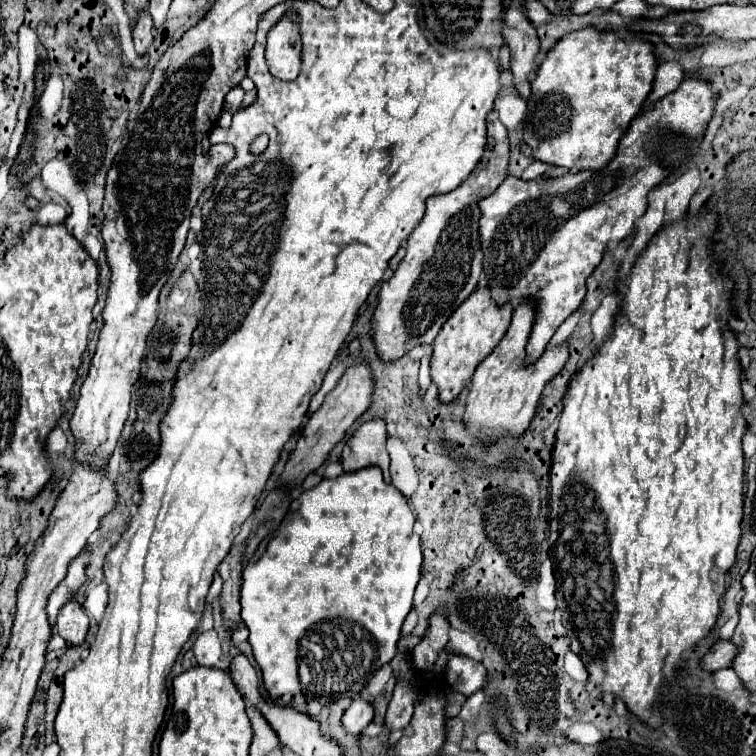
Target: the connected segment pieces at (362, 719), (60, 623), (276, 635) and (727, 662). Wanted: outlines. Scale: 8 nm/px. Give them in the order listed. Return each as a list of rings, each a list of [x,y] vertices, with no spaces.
[[[355,696],[351,706],[345,710],[343,714],[343,728],[347,734],[361,734],[363,728],[373,720],[373,706],[365,700],[361,700],[361,696]]]
[[[77,600],[67,602],[57,616],[57,624],[55,624],[57,632],[65,638],[65,642],[69,646],[77,646],[83,644],[87,630],[89,630],[89,618],[83,610],[83,606]]]
[[[375,468],[347,472],[347,474],[341,474],[333,480],[321,480],[315,488],[303,492],[299,498],[295,498],[291,502],[289,514],[285,516],[285,520],[279,526],[279,530],[275,532],[275,536],[267,542],[265,550],[259,556],[255,556],[253,560],[249,560],[247,566],[243,568],[241,618],[249,628],[249,644],[253,648],[255,660],[257,660],[259,668],[265,670],[263,672],[263,684],[265,684],[265,676],[269,676],[271,680],[267,680],[267,682],[271,682],[271,684],[279,682],[283,688],[293,688],[293,690],[301,692],[299,666],[297,666],[299,642],[307,650],[313,650],[313,652],[321,650],[323,652],[323,656],[321,656],[321,698],[327,698],[327,700],[337,700],[337,698],[345,698],[345,694],[361,692],[367,686],[367,682],[373,678],[373,674],[383,664],[393,660],[393,656],[397,652],[397,640],[399,640],[401,624],[413,608],[413,592],[415,592],[417,582],[421,578],[421,540],[413,532],[413,522],[415,522],[415,516],[413,516],[413,512],[407,504],[407,498],[393,484],[385,484],[383,476]]]
[[[717,640],[713,648],[703,656],[703,668],[709,672],[717,672],[721,668],[731,666],[733,658],[739,654],[739,646],[735,646],[731,640]]]

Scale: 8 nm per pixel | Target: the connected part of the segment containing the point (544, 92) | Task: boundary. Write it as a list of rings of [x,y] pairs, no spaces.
[[[587,26],[583,30],[565,34],[551,48],[551,52],[547,54],[547,58],[543,60],[543,64],[537,70],[537,78],[531,82],[531,102],[527,102],[527,116],[523,120],[523,126],[525,126],[523,140],[531,146],[533,158],[535,160],[541,160],[541,162],[547,162],[547,164],[553,164],[553,166],[563,166],[563,168],[569,168],[569,170],[573,170],[573,168],[575,170],[599,170],[599,168],[607,166],[607,162],[611,162],[611,156],[615,156],[615,150],[617,150],[619,140],[629,130],[631,120],[643,110],[643,106],[645,106],[645,102],[647,102],[647,98],[649,98],[649,94],[653,90],[655,72],[657,72],[657,58],[655,58],[653,46],[649,42],[622,40],[617,38],[617,34],[613,30],[605,32],[605,30],[597,30],[595,26]]]

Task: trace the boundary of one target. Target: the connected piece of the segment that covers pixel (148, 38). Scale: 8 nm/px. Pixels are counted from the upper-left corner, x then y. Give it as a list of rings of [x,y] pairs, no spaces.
[[[143,14],[143,18],[139,18],[139,22],[133,28],[133,42],[135,42],[135,50],[139,56],[145,56],[153,44],[153,22],[149,14]]]

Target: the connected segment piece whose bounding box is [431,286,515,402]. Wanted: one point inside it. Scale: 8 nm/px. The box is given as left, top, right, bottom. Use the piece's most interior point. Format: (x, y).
(474, 329)

